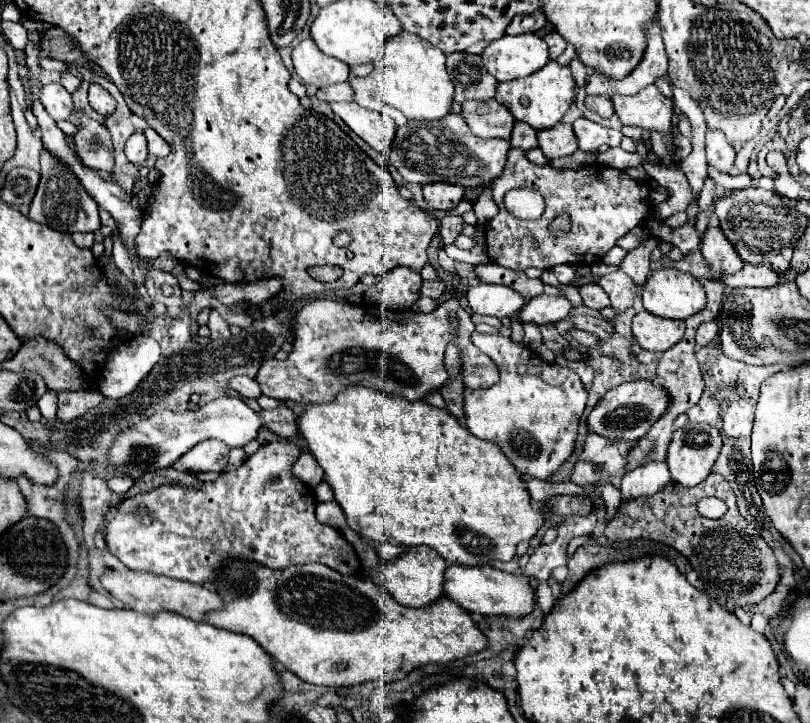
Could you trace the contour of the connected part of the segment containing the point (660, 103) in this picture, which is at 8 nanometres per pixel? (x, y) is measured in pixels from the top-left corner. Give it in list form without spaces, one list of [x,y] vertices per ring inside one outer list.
[[[654,85],[646,87],[644,91],[632,95],[632,97],[622,97],[614,95],[612,97],[616,115],[620,121],[628,127],[642,127],[646,131],[656,131],[660,135],[670,135],[674,129],[674,105],[668,97],[664,97]]]

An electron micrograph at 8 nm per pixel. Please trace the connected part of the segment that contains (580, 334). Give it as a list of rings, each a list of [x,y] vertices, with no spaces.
[[[572,329],[572,331],[570,331],[570,335],[572,335],[580,345],[584,345],[586,349],[594,349],[594,347],[598,347],[598,345],[600,345],[600,339],[598,339],[598,337],[594,337],[592,333],[580,331],[580,329]]]

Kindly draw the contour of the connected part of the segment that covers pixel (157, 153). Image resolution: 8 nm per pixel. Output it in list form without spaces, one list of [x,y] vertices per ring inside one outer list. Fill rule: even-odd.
[[[146,129],[144,131],[146,135],[146,141],[148,141],[148,153],[154,155],[154,157],[166,157],[170,153],[170,145],[154,131],[154,129]]]

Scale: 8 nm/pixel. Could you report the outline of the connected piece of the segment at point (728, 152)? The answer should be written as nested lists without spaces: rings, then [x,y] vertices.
[[[706,129],[706,157],[708,157],[708,163],[714,165],[718,171],[728,173],[736,153],[720,131]]]

